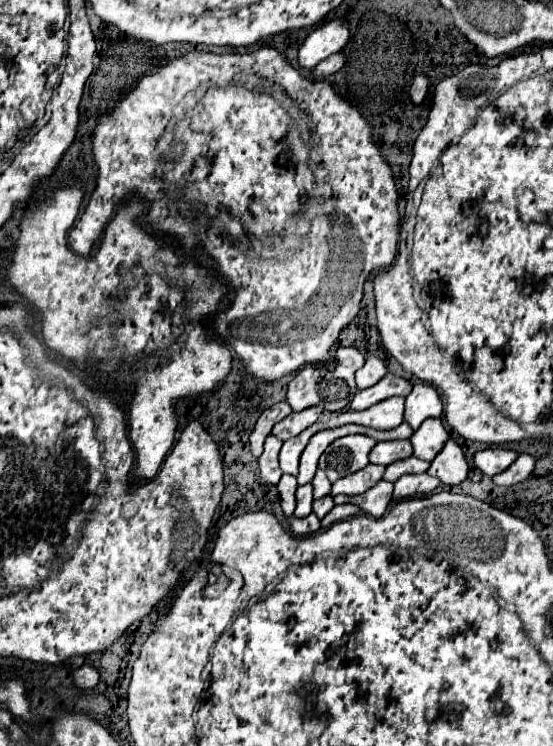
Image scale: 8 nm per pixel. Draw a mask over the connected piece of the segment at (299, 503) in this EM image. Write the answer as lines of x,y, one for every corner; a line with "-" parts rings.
304,484
304,486
298,486
298,490
296,490
296,510
294,510
294,516
304,518
310,512
312,512
312,484

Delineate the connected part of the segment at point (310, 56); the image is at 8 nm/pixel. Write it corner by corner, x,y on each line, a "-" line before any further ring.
332,20
318,26
300,46
298,64
306,70
312,70
318,62
328,58
330,54
340,52
348,42
348,24
342,20

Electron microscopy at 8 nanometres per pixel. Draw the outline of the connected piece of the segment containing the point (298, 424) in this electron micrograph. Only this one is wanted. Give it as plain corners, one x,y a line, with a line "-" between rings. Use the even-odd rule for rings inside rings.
318,406
306,408
306,410
302,410
302,412
292,412
290,416
286,416
282,422
278,422
278,424
274,426
272,434
278,436
282,442
284,442
284,440
290,440
290,438
298,436
302,430
306,430
308,426
312,426
312,424
318,420
320,412
322,412
322,408
318,408

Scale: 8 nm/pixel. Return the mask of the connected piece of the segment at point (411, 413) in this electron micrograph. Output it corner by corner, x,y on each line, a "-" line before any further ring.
416,384
410,396
406,398
406,412
404,420
416,430
426,418
438,418
442,414
442,400
434,386
430,384

